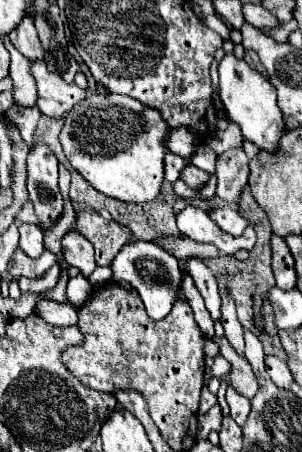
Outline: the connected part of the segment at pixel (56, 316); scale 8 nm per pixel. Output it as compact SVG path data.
M42 300L36 304L36 314L42 316L52 326L74 326L78 322L76 308L70 304L60 304L52 300Z

